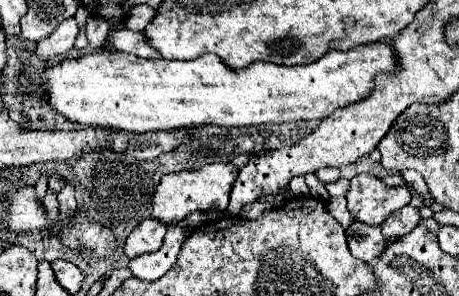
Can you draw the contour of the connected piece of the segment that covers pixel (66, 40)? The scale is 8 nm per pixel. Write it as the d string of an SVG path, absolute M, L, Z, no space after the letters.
M74 18L60 22L50 36L46 36L42 42L38 42L40 58L44 62L48 62L50 58L54 58L58 54L66 54L74 46L76 36L78 36L78 24Z

